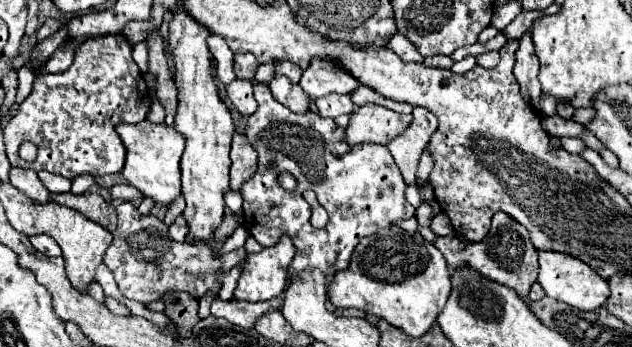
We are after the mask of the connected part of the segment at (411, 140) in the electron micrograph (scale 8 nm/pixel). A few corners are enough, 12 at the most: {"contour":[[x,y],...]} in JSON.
{"contour":[[414,108],[410,128],[386,146],[408,184],[436,116]]}

